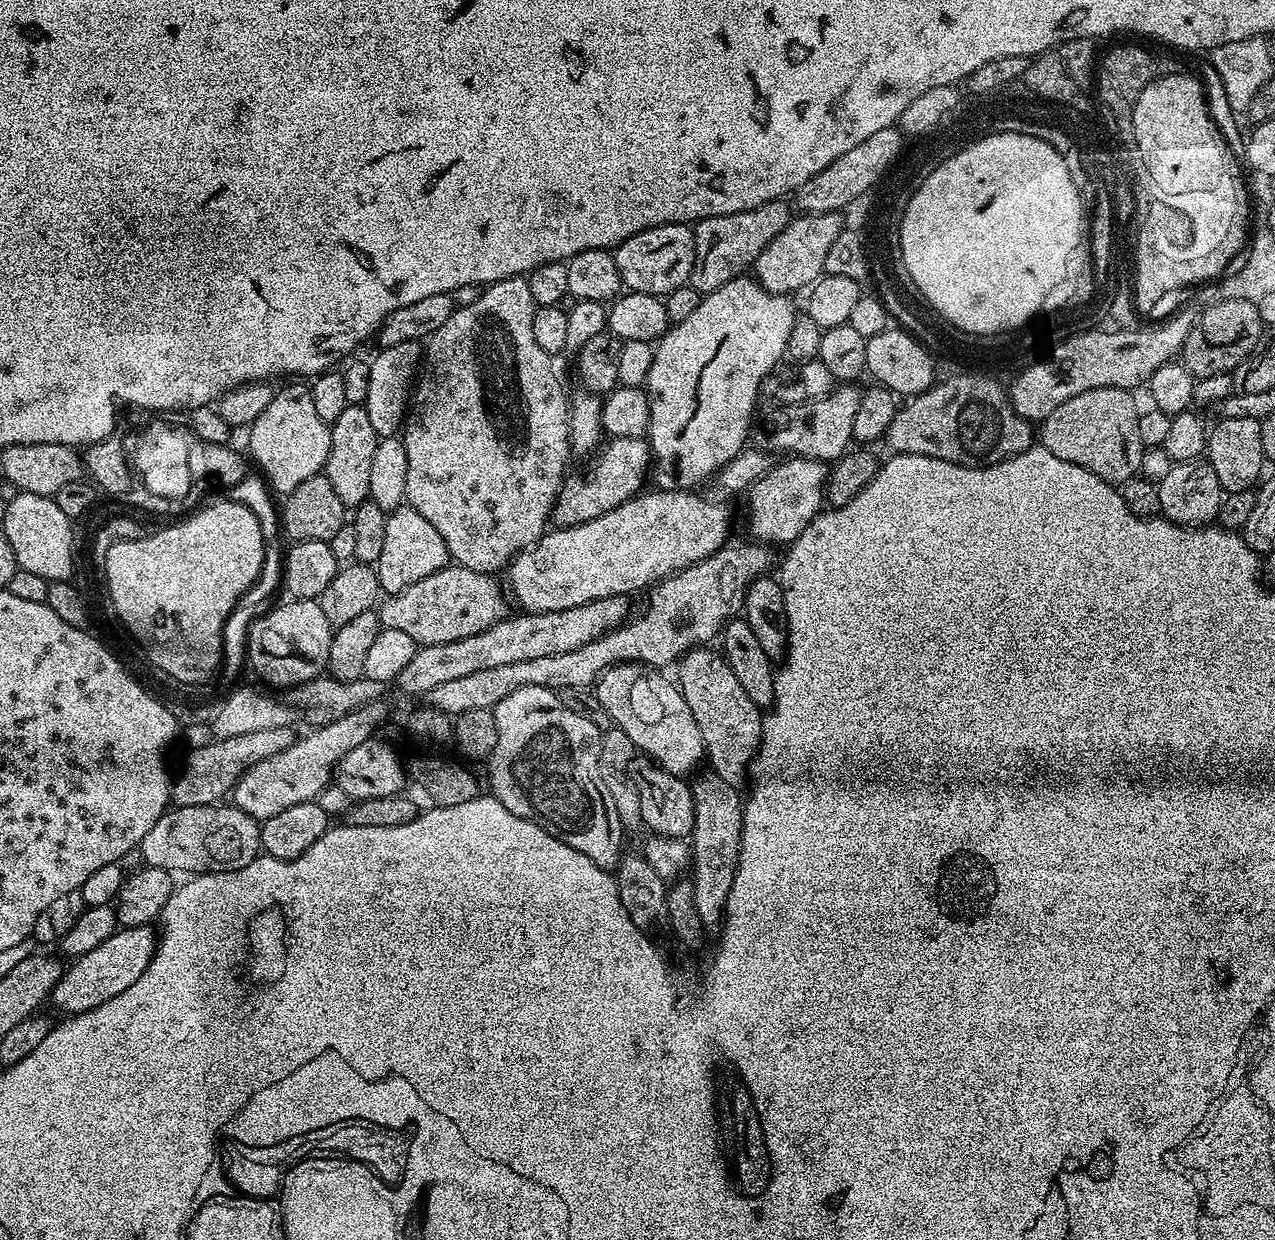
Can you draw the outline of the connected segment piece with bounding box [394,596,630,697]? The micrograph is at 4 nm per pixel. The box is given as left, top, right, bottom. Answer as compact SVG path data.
M611 596L582 606L570 606L570 610L553 612L525 612L520 616L508 614L497 624L481 633L442 645L417 647L414 658L398 674L394 681L408 696L423 697L434 686L450 682L453 678L462 678L474 674L474 670L491 670L493 666L506 666L509 662L526 662L533 658L546 658L553 654L567 654L569 650L578 650L586 642L602 638L606 632L613 632L629 619L628 596Z

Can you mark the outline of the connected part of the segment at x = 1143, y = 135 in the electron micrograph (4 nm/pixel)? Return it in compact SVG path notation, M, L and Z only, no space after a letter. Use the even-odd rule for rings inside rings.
M1176 75L1161 76L1159 80L1146 86L1134 106L1134 138L1141 154L1143 171L1148 171L1153 186L1164 198L1196 198L1205 192L1219 193L1220 188L1226 187L1232 180L1233 153L1229 151L1227 142L1211 120L1201 81L1195 75Z

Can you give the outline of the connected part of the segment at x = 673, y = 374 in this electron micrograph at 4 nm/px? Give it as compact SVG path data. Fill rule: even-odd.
M741 274L735 280L726 282L726 286L707 293L701 299L698 310L694 310L694 314L690 314L690 318L686 318L677 324L672 324L668 332L664 336L661 336L655 345L655 360L652 363L646 385L648 401L650 402L650 422L648 423L646 439L649 448L652 450L654 484L656 480L655 487L657 489L695 489L697 486L700 486L696 484L702 483L703 480L711 481L716 473L720 471L720 468L726 466L726 462L730 462L730 458L737 456L749 443L750 433L754 428L754 417L757 415L756 399L760 396L760 387L763 386L764 379L775 370L776 363L782 358L785 359L788 351L788 343L790 342L790 330L794 330L794 322L798 315L798 309L788 301L791 299L787 295L768 292L755 279L749 278L747 280L748 278L747 275Z

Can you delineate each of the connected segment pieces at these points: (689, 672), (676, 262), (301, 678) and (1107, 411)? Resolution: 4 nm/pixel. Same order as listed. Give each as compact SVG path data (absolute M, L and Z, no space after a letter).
M708 646L690 648L680 657L678 687L686 698L686 706L690 706L690 714L694 714L694 722L698 722L698 730L702 730L706 760L712 763L709 764L711 771L723 782L739 789L749 775L752 758L760 746L764 725L762 709L750 702L750 694L742 690L723 655L710 649Z
M663 224L642 230L614 249L620 283L629 292L661 298L688 284L694 266L696 233L687 224Z
M285 599L285 604L269 607L256 617L248 629L246 660L261 676L263 683L287 690L297 684L314 680L327 669L330 642L334 631L326 622L322 606L314 600Z
M1095 388L1086 390L1086 394L1074 394L1074 398L1066 398L1050 414L1038 424L1039 447L1050 450L1054 458L1062 458L1062 462L1074 462L1074 466L1082 466L1090 470L1090 474L1098 474L1108 484L1123 486L1140 470L1144 443L1138 438L1138 418L1141 409L1136 408L1136 400L1126 388Z

